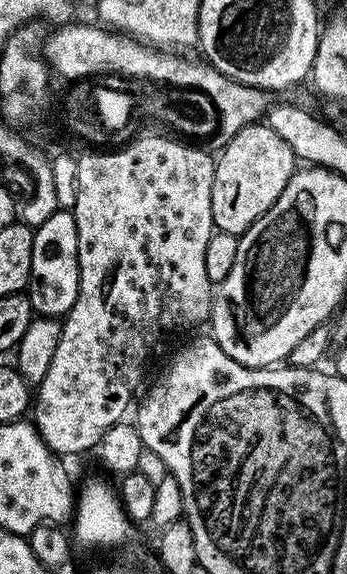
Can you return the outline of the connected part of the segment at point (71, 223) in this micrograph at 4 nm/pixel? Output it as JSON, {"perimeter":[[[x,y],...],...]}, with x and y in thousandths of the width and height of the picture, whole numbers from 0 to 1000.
{"perimeter":[[[161,366],[98,399],[92,470],[81,497],[86,535],[112,552],[187,552],[225,517],[225,402],[210,368]]]}

